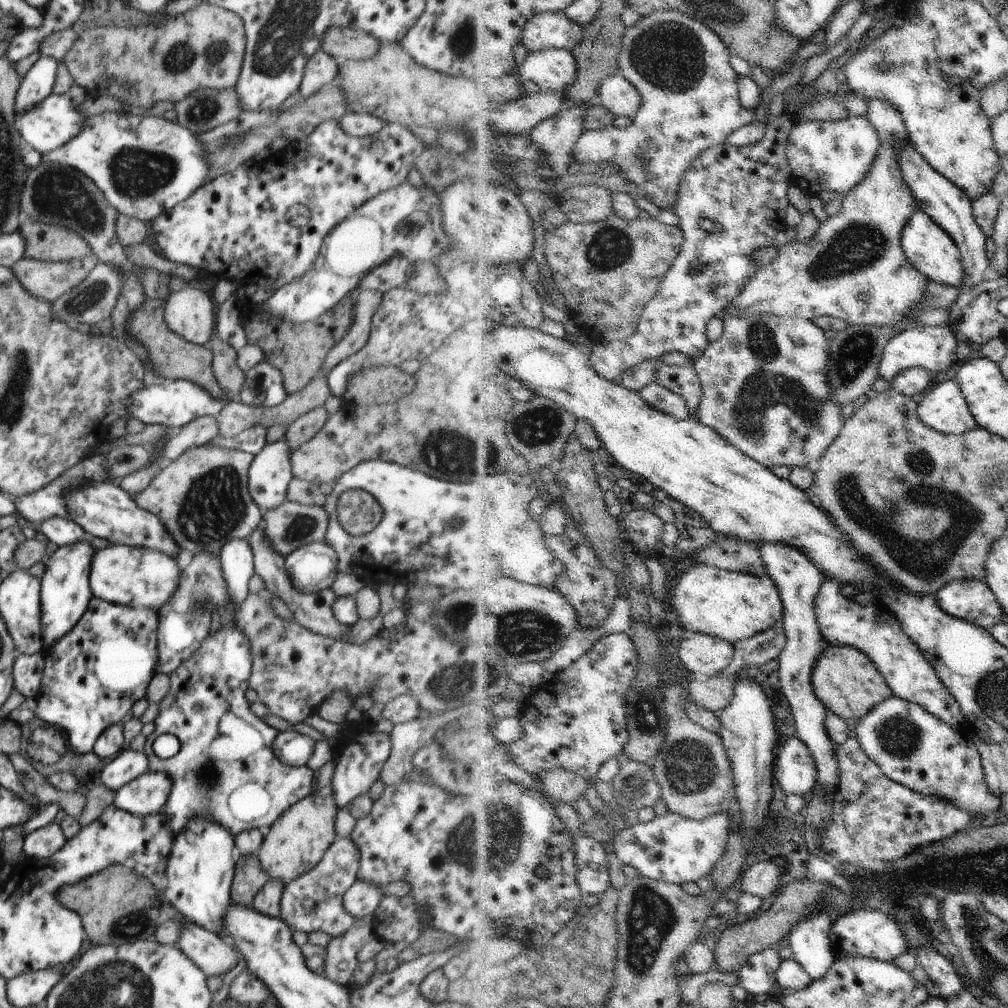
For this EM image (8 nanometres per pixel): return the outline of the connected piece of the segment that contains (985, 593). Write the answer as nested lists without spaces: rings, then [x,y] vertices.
[[[954,580],[936,594],[936,600],[950,616],[968,620],[984,630],[1000,624],[1004,609],[984,580]]]

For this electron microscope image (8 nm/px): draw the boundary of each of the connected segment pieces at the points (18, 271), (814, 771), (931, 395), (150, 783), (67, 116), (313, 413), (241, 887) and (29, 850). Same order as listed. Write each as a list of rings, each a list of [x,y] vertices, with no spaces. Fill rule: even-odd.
[[[94,255],[58,262],[23,257],[11,269],[30,294],[53,303],[84,282],[97,263]]]
[[[798,736],[790,738],[779,749],[776,760],[776,776],[788,795],[811,797],[820,778],[818,761],[804,740]]]
[[[953,376],[939,381],[937,387],[931,388],[920,397],[919,403],[920,420],[930,428],[934,428],[936,432],[961,435],[978,426],[966,398],[963,396],[962,386]]]
[[[148,770],[120,788],[113,804],[134,815],[154,815],[165,806],[170,792],[172,776]]]
[[[50,94],[46,100],[42,100],[40,104],[36,104],[34,108],[28,108],[20,114],[15,114],[16,128],[23,136],[24,140],[42,154],[52,152],[67,142],[70,142],[74,136],[80,134],[80,130],[84,130],[84,120],[86,118],[77,109],[68,94],[58,95]]]
[[[318,407],[307,410],[291,422],[284,436],[290,451],[293,452],[307,443],[326,424],[329,415],[325,407]]]
[[[258,853],[237,856],[236,872],[231,884],[231,900],[234,904],[251,906],[257,892],[268,882]]]
[[[49,823],[25,836],[23,852],[26,857],[32,859],[47,859],[56,854],[66,844],[66,841],[61,826]]]

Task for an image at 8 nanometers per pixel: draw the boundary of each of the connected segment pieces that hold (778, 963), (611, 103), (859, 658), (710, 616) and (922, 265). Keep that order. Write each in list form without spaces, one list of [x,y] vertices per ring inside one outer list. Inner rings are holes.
[[[774,948],[755,954],[739,972],[739,984],[754,995],[774,994],[780,990],[779,972],[784,961]]]
[[[621,73],[604,82],[597,103],[610,108],[618,116],[629,116],[634,120],[644,106],[644,96],[638,86]]]
[[[831,644],[828,647],[828,652],[824,652],[824,658],[816,668],[815,686],[820,700],[824,700],[824,704],[830,710],[846,720],[857,723],[864,720],[874,708],[878,708],[886,700],[892,700],[896,696],[896,692],[888,684],[887,677],[880,672],[880,668],[876,666],[871,656],[851,646],[841,647]]]
[[[695,563],[688,571],[680,575],[674,573],[673,576],[673,588],[668,601],[687,631],[736,643],[776,628],[776,622],[782,622],[787,615],[779,584],[766,573],[740,573],[716,565]]]
[[[918,209],[918,212],[912,216],[912,220],[908,222],[908,228],[904,230],[903,248],[908,258],[921,273],[924,273],[924,276],[928,277],[929,281],[959,288],[962,293],[971,289],[970,286],[964,286],[968,284],[968,272],[954,238],[944,232],[944,229],[940,228],[928,213]]]

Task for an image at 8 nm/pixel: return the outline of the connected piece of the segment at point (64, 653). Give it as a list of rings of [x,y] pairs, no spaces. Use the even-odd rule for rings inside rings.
[[[93,596],[78,624],[52,648],[43,651],[45,663],[42,684],[36,698],[35,716],[66,734],[65,739],[68,739],[75,759],[92,751],[100,734],[110,726],[127,720],[134,702],[145,698],[148,684],[157,674],[158,625],[159,614],[154,608],[132,608]]]

